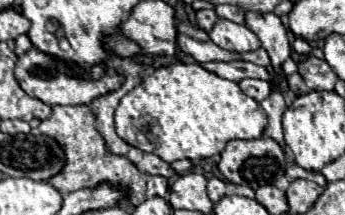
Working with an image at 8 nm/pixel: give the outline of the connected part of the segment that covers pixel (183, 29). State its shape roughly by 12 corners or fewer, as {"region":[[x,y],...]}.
{"region":[[177,22],[177,46],[199,64],[237,60],[205,30]]}

